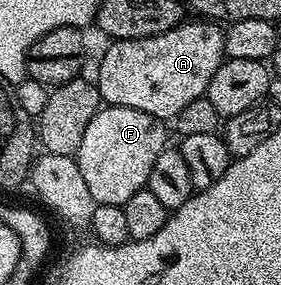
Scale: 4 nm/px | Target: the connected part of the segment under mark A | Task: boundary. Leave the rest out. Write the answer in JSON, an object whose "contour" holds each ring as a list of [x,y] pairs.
{"contour":[[[185,20],[180,26],[159,36],[122,42],[110,41],[95,75],[102,103],[106,106],[135,108],[162,120],[173,120],[179,112],[183,112],[183,108],[187,108],[187,104],[191,104],[191,100],[202,97],[208,91],[211,76],[215,76],[215,72],[226,59],[225,35],[222,27],[212,20],[193,21],[197,22]]]}

